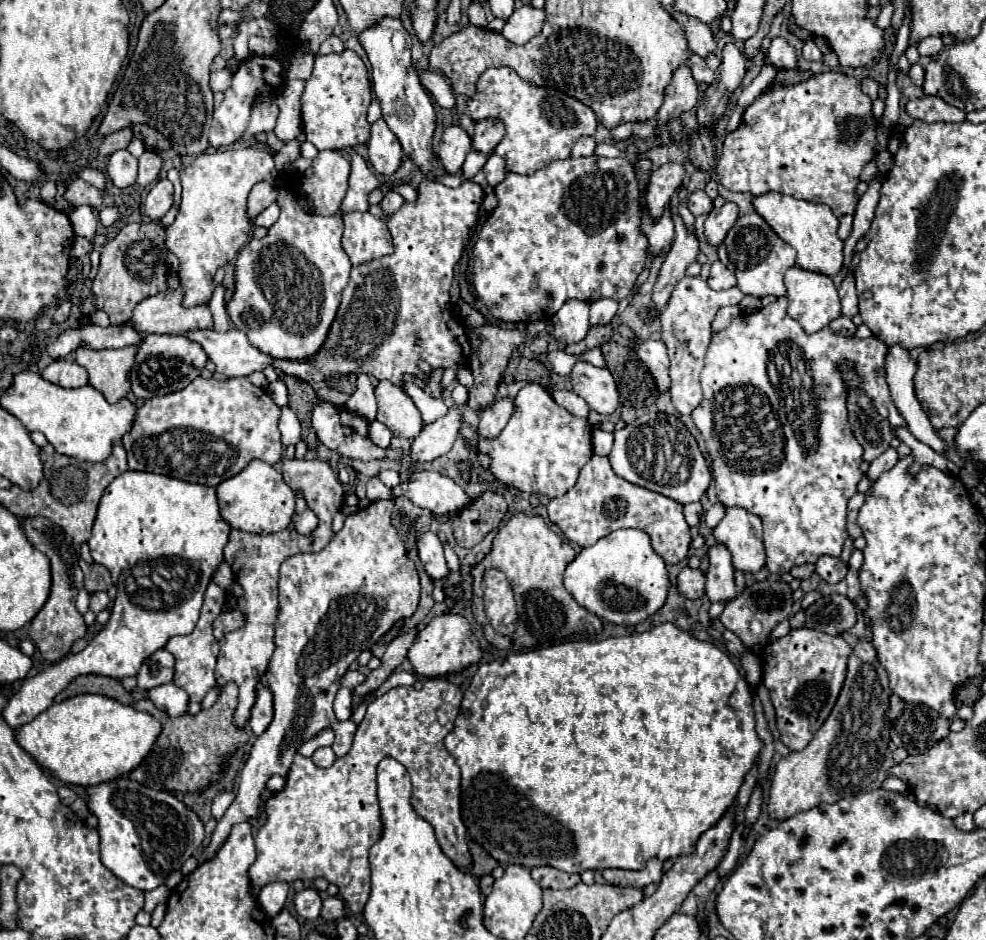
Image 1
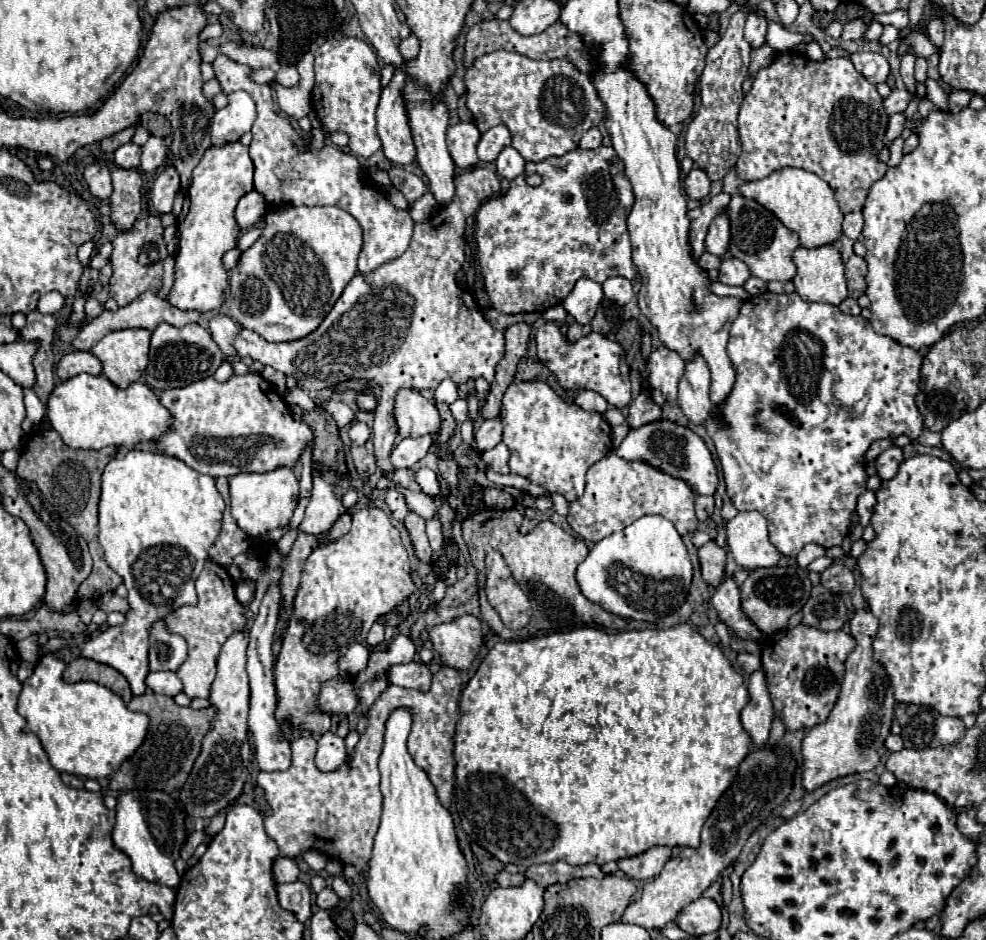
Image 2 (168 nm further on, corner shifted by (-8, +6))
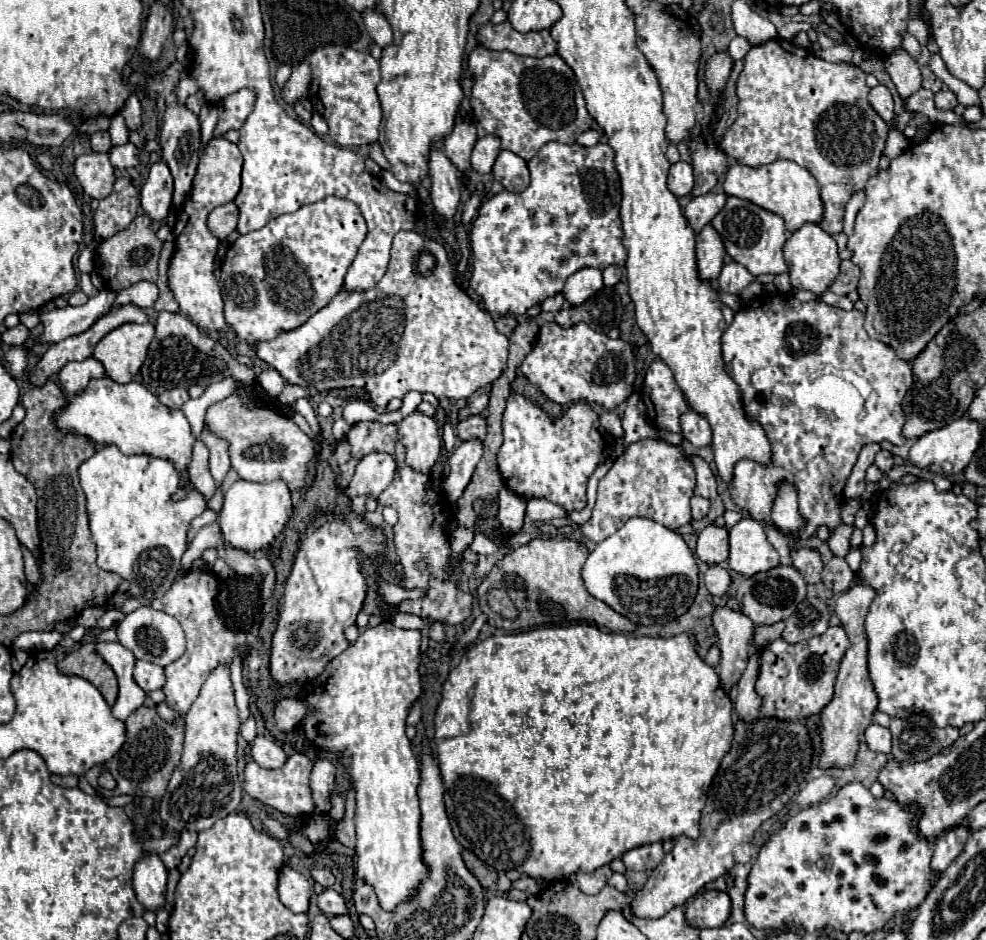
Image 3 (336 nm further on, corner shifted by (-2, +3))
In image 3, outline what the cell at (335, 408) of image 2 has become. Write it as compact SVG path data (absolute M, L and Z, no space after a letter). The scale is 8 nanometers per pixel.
M286 384L282 394L278 397L278 400L282 404L290 405L295 402L299 398L307 398L309 397L309 393L306 388L302 388L296 385Z

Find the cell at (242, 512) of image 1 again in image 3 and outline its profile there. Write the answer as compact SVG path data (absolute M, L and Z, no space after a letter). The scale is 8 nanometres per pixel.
M236 480L224 498L224 508L218 516L218 524L222 528L222 536L228 544L242 550L262 550L268 548L278 534L282 534L288 524L292 512L290 490L282 480L274 480L268 484L256 484L246 480Z

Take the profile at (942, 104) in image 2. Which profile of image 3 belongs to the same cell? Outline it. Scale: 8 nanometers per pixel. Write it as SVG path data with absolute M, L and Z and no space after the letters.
M940 90L940 92L936 92L934 102L936 102L936 108L940 108L940 110L952 110L952 108L958 104L958 102L956 102L956 96L954 96L950 90Z

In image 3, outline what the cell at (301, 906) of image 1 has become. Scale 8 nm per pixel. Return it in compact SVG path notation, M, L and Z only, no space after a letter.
M328 888L324 890L322 894L318 894L318 908L326 914L326 916L338 916L338 914L346 914L346 904L344 904L344 898Z

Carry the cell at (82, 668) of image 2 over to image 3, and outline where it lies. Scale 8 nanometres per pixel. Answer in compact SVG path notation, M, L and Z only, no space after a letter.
M94 642L82 644L78 650L70 652L58 664L58 670L62 674L80 676L80 678L92 682L102 692L104 700L110 706L116 702L116 696L118 696L116 674L112 672L112 668L102 658L98 658L98 654L94 654Z

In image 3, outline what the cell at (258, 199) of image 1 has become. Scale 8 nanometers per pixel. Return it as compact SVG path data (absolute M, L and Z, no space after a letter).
M228 202L226 206L218 206L210 214L210 230L214 236L218 236L222 242L232 234L238 226L238 206L234 202Z

